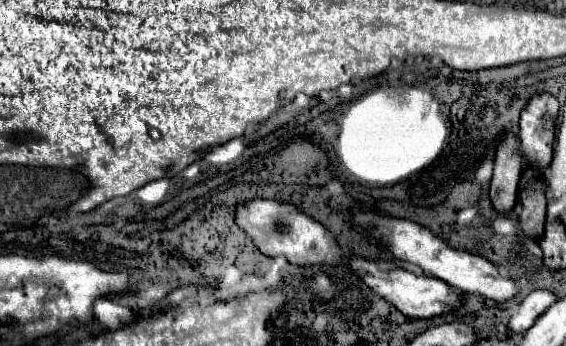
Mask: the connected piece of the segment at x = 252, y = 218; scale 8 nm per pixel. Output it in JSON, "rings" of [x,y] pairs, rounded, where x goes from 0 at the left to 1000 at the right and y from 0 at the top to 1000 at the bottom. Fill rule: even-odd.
{"rings":[[[445,578],[435,595],[417,601],[417,642],[428,665],[435,665],[438,682],[445,682],[449,705],[463,723],[470,740],[495,740],[502,734],[512,763],[523,769],[555,769],[555,763],[580,763],[597,769],[608,757],[608,740],[601,728],[601,711],[587,688],[587,676],[558,636],[530,613],[527,601],[512,590],[498,590],[488,578]],[[495,642],[505,653],[502,671],[491,671],[484,647]]]}

